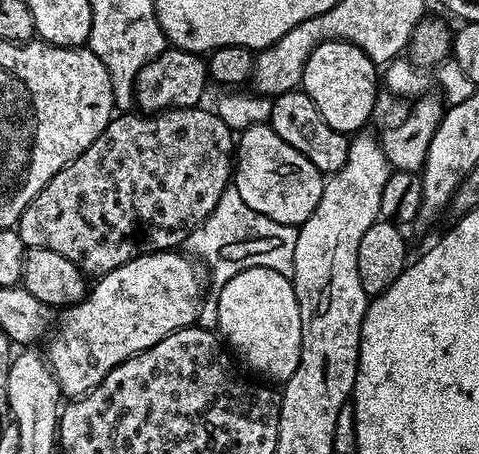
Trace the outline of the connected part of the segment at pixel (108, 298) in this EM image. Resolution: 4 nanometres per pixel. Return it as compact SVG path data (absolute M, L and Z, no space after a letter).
M167 250L164 252L149 252L146 256L137 256L135 260L130 260L124 266L120 266L111 272L105 272L102 276L97 277L93 281L92 287L89 289L85 300L80 300L76 304L71 304L65 309L66 312L58 320L58 329L54 332L54 337L50 340L50 352L48 351L48 363L54 377L58 383L59 393L66 398L77 398L88 394L96 386L100 386L100 382L104 382L104 378L116 366L120 366L120 362L124 362L128 358L132 358L136 353L148 350L152 346L156 346L156 342L160 342L170 332L175 332L181 328L191 327L195 323L194 320L198 316L198 303L202 300L202 280L198 277L199 265L195 263L189 255L183 254L178 250Z

